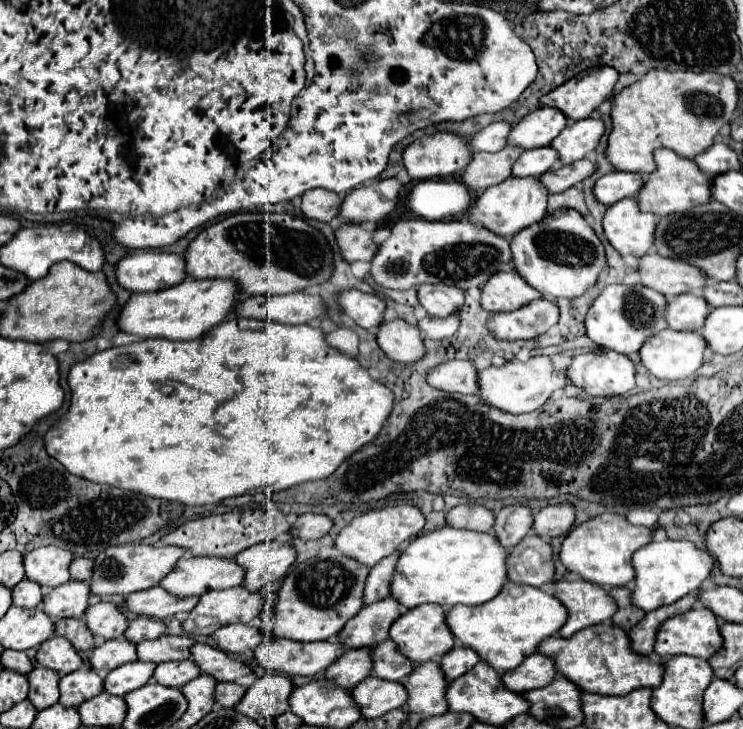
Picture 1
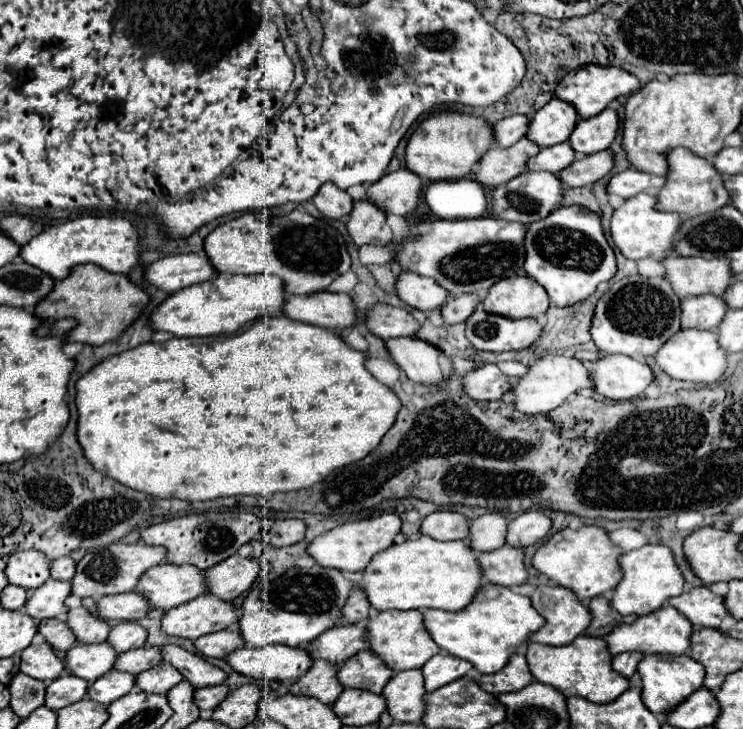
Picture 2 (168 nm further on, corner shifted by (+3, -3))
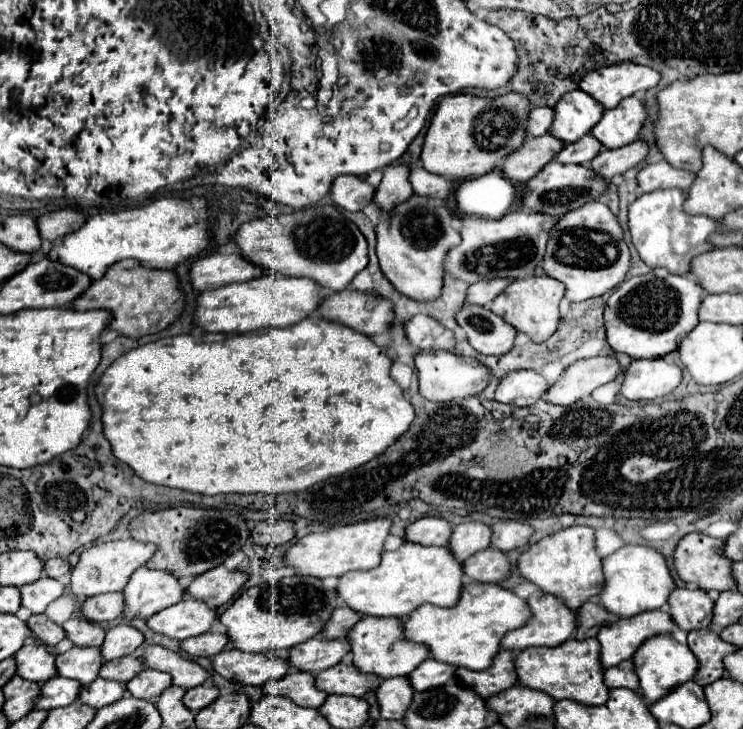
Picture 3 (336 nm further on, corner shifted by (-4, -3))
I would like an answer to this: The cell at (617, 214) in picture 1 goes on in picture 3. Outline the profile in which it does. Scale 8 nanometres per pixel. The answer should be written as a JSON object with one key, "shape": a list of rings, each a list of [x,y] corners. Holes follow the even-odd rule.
{"shape":[[[663,189],[663,191],[651,191],[635,199],[635,203],[629,205],[629,233],[635,249],[639,251],[643,263],[647,263],[657,279],[665,279],[667,275],[681,275],[691,277],[697,281],[691,271],[689,263],[695,255],[709,251],[713,245],[707,241],[707,237],[719,229],[719,223],[709,217],[693,217],[683,213],[683,201],[685,191],[681,189]]]}

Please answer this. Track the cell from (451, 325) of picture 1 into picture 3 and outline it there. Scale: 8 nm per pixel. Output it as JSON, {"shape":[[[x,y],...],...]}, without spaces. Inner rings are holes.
{"shape":[[[479,281],[479,285],[471,285],[465,297],[465,305],[489,305],[503,289],[509,285],[509,281]]]}

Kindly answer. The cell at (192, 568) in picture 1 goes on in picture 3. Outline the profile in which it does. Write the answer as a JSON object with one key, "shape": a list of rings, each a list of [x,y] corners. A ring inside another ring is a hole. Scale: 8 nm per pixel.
{"shape":[[[147,567],[137,569],[131,575],[131,583],[127,583],[127,589],[123,591],[125,595],[125,617],[133,619],[133,617],[141,617],[141,619],[149,619],[155,613],[183,601],[185,597],[185,589],[179,585],[179,579],[167,571],[151,571]]]}

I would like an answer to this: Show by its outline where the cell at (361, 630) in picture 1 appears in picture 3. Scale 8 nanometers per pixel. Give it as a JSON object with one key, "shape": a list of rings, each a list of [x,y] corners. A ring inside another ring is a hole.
{"shape":[[[313,637],[311,641],[299,643],[289,651],[289,663],[299,671],[309,671],[313,675],[329,669],[345,659],[351,653],[347,637],[341,639],[323,639]]]}

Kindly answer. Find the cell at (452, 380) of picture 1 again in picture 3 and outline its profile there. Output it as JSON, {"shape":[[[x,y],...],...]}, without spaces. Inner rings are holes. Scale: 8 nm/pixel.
{"shape":[[[531,369],[511,371],[497,383],[493,399],[499,403],[513,403],[525,407],[539,401],[547,387],[549,385],[545,383],[545,379]]]}

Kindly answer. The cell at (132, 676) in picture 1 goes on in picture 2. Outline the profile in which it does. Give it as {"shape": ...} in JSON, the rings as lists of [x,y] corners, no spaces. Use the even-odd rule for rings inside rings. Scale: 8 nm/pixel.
{"shape":[[[108,671],[104,677],[100,677],[96,683],[88,687],[88,699],[108,705],[116,701],[118,697],[124,697],[134,687],[134,675],[122,673],[122,671]]]}

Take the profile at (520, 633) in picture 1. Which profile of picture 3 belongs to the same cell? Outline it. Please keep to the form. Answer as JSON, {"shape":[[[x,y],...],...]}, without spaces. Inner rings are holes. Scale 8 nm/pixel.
{"shape":[[[465,583],[461,599],[455,607],[443,609],[435,605],[421,605],[405,621],[405,637],[423,643],[431,649],[433,657],[473,671],[485,671],[493,665],[493,659],[501,651],[501,639],[531,619],[531,609],[525,599],[513,591],[493,583]]]}

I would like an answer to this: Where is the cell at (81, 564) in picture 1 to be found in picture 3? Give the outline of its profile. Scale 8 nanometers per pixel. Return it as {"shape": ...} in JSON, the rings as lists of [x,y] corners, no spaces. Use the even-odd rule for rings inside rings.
{"shape":[[[51,559],[45,563],[47,575],[57,575],[57,579],[65,579],[65,575],[71,571],[67,559]]]}

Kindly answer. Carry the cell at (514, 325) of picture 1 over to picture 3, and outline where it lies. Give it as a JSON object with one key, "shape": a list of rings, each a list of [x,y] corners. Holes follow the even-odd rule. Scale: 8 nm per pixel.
{"shape":[[[461,307],[457,323],[463,327],[469,345],[483,355],[505,355],[513,349],[517,329],[485,307]]]}

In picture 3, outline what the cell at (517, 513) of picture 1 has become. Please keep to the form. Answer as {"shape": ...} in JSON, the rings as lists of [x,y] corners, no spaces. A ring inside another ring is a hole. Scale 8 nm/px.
{"shape":[[[473,521],[473,523],[461,523],[453,529],[449,549],[455,553],[457,561],[465,561],[473,553],[487,549],[491,545],[491,525]]]}

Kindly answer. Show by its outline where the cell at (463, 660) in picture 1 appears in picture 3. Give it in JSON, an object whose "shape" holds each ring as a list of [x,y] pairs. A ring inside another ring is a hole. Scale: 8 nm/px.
{"shape":[[[427,659],[423,661],[423,665],[419,665],[419,669],[415,669],[409,679],[415,691],[427,691],[439,685],[445,685],[449,681],[455,681],[455,673],[457,667],[455,665],[447,665],[441,663],[437,659]]]}

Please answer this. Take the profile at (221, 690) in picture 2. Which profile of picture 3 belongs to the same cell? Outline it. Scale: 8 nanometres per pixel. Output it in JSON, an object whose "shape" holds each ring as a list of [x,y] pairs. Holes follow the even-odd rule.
{"shape":[[[201,685],[195,689],[189,689],[183,697],[183,703],[191,709],[191,711],[201,711],[203,707],[211,705],[215,699],[219,697],[219,689],[215,685]]]}

